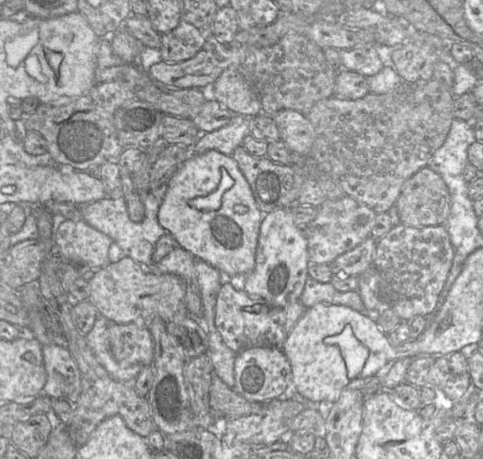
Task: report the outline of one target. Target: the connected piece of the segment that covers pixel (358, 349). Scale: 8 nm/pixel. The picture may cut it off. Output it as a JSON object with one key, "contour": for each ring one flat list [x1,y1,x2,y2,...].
{"contour":[[346,325,338,335,326,337,324,342,339,347,350,380,360,375,369,356,369,350,355,337,350,325]]}

